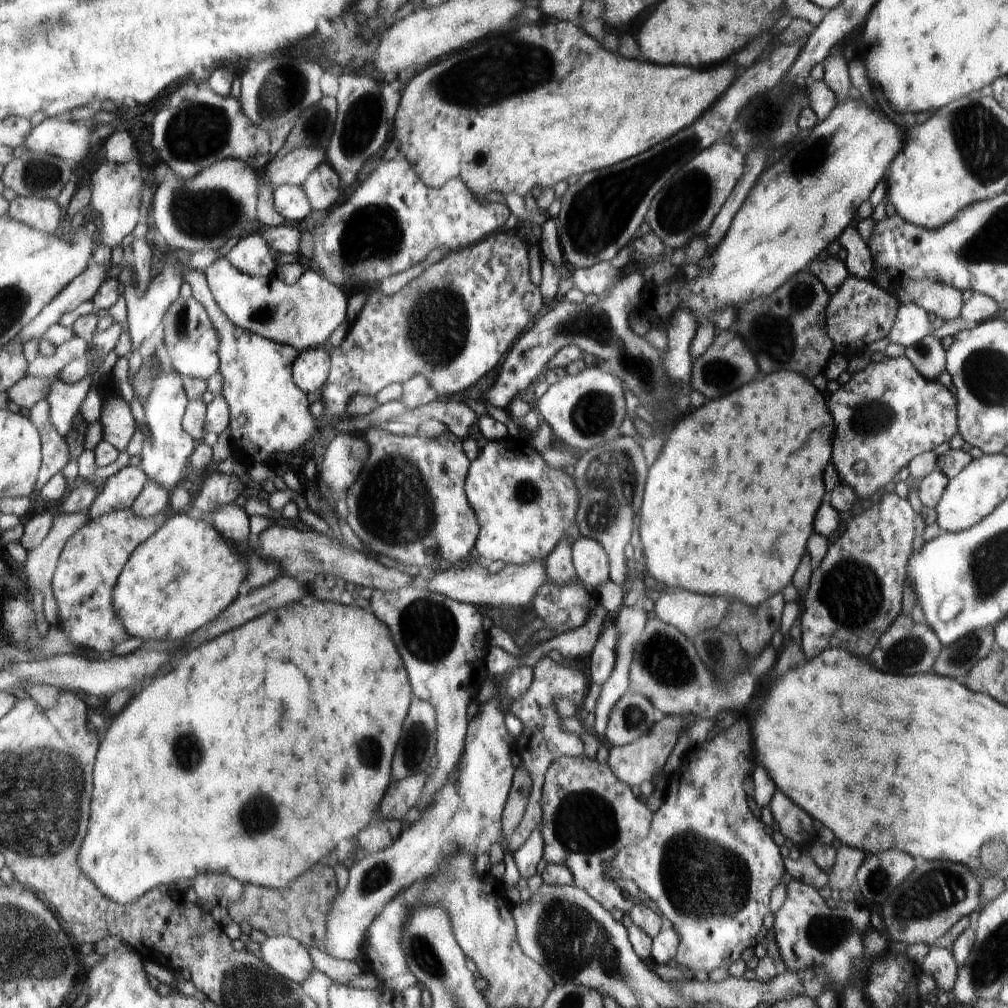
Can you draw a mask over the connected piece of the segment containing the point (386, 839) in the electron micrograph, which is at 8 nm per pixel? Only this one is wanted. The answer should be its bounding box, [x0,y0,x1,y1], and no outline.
[357,820,403,854]

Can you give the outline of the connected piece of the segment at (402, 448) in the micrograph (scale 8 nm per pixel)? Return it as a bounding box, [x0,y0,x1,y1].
[346,427,481,571]

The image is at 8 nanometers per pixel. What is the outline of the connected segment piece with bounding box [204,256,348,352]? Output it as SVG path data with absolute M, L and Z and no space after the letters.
M225 256L212 261L204 274L218 308L234 326L293 346L298 352L328 346L332 332L347 321L348 296L314 269L304 271L298 282L289 285L275 275L253 277L244 274Z

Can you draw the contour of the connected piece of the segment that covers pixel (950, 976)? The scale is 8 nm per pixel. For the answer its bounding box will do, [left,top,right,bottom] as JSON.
[920,945,957,994]

